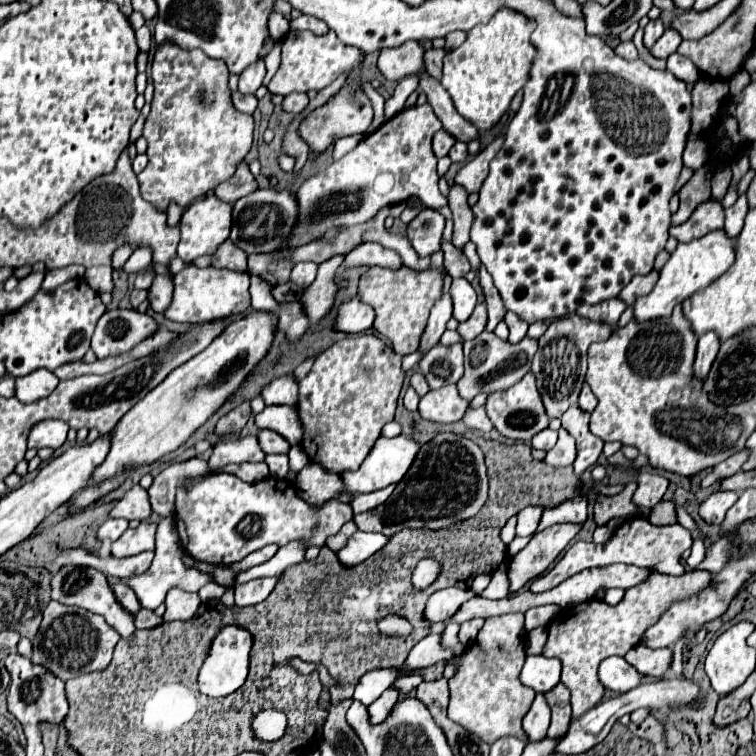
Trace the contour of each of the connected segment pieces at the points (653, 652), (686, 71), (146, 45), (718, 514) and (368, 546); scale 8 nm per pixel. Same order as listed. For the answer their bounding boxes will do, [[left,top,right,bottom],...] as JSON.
[[626,645,672,679],[668,53,700,83],[136,25,152,51],[700,491,738,523],[338,530,386,567]]

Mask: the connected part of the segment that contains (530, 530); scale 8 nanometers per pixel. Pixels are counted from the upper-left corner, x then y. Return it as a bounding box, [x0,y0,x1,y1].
[516,505,542,536]

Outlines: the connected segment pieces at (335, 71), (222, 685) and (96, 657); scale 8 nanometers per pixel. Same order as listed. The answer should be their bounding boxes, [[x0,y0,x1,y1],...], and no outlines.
[[268,31,364,113],[198,625,252,697],[32,601,120,681]]

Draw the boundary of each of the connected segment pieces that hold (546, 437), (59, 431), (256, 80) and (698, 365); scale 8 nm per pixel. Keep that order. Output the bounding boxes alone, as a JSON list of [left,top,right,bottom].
[[532,429,558,451],[28,419,68,449],[238,61,266,95],[694,333,720,379]]

